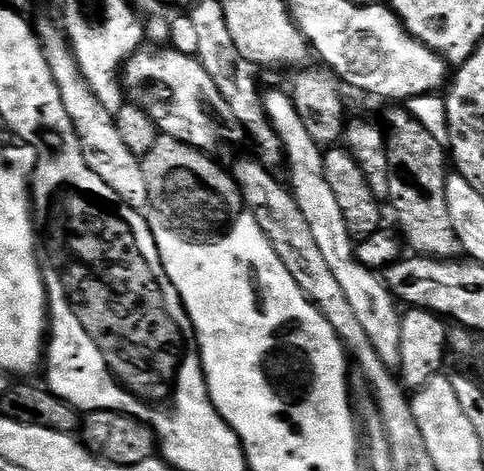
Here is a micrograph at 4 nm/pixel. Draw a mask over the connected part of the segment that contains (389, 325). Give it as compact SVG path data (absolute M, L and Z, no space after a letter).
M263 92L263 105L269 114L271 124L279 131L283 143L285 169L291 175L289 190L294 194L297 206L301 206L301 214L305 214L305 223L317 241L317 247L325 257L325 262L337 278L341 290L353 306L353 311L365 326L365 334L369 334L369 342L373 342L381 362L391 369L398 369L401 362L401 326L403 317L400 305L395 296L387 289L384 277L378 271L366 268L355 256L356 237L351 235L349 226L345 222L345 214L341 214L341 205L333 194L329 181L325 178L325 162L323 161L324 149L313 140L307 124L302 121L297 106L292 97L283 92Z

